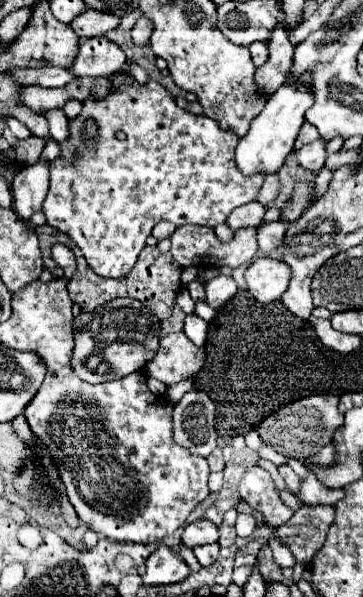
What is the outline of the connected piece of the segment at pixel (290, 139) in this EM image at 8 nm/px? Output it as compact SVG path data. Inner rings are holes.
M309 71L299 75L297 79L289 77L267 101L265 109L253 119L251 129L245 137L241 137L237 151L235 151L235 161L237 167L245 175L253 175L257 171L263 173L275 173L281 169L285 163L285 157L293 151L295 137L305 123L305 111L313 105L313 89L311 89L311 75Z

